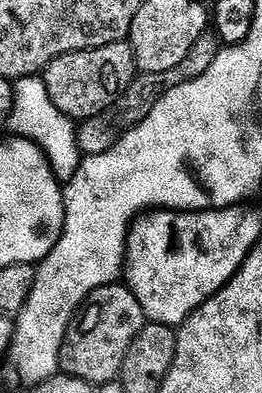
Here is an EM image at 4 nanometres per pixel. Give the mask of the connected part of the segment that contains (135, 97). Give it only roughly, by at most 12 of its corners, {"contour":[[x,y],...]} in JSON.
{"contour":[[204,37],[165,73],[140,74],[105,113],[78,124],[84,156],[113,149],[162,95],[201,77],[221,43]]}

